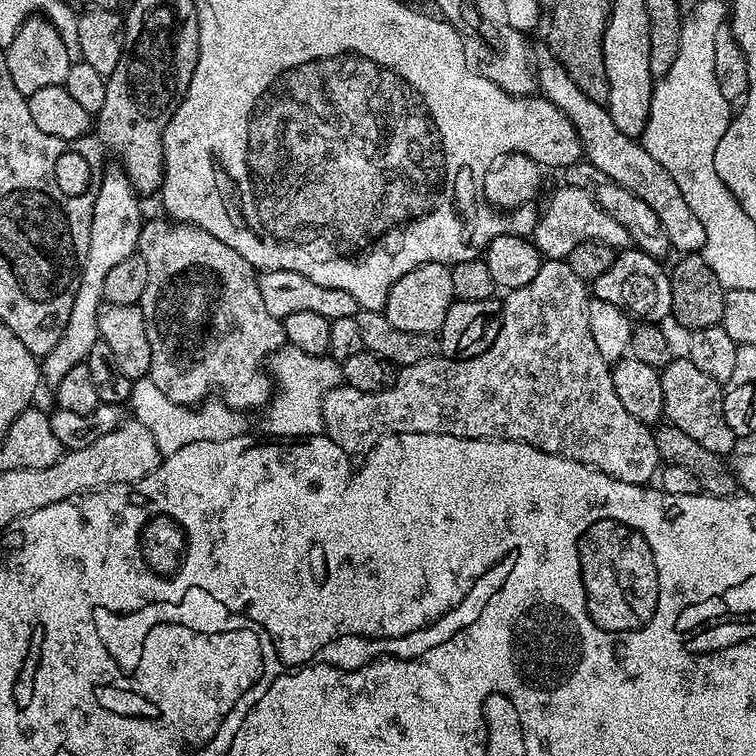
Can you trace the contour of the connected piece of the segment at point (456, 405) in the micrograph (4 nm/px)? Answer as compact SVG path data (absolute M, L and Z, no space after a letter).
M545 263L544 268L538 270L538 274L534 274L534 278L530 278L530 282L505 287L498 303L500 305L500 336L496 340L496 345L489 352L473 360L463 362L453 362L448 358L437 358L401 364L397 367L396 375L393 376L389 384L357 384L355 380L345 378L337 384L329 386L321 395L318 407L323 431L328 434L329 432L337 432L340 436L368 436L367 438L385 432L407 432L409 434L415 432L464 432L468 436L482 436L489 440L526 442L530 446L541 448L561 458L572 458L576 451L580 451L579 463L590 472L605 472L608 476L621 475L625 478L636 478L636 475L648 464L648 456L650 457L648 441L644 439L644 429L637 413L622 402L618 402L614 390L610 390L606 352L605 349L597 346L594 338L590 338L590 334L581 320L581 310L578 307L578 284L572 273L564 267L563 263Z

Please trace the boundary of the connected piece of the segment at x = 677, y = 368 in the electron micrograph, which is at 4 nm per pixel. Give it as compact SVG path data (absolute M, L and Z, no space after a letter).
M673 352L661 368L655 369L657 399L662 402L661 415L666 423L676 431L696 451L728 452L734 446L730 426L726 426L724 413L725 389L718 382L702 374L698 362L691 352Z

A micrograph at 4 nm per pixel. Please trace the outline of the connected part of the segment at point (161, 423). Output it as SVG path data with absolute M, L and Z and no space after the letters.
M150 378L135 381L132 386L132 398L130 401L131 415L154 434L154 442L158 446L161 457L174 454L182 450L182 446L190 446L194 442L214 442L225 440L235 436L245 435L243 411L229 408L219 399L208 398L199 406L185 406L175 404Z

